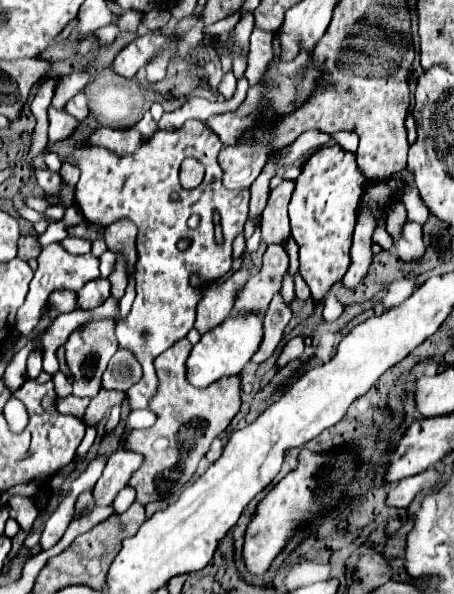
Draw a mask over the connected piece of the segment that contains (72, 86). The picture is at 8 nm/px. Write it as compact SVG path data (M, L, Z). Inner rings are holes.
M76 72L76 74L70 74L66 76L54 90L54 98L52 98L52 106L56 110L64 110L66 102L72 100L80 90L84 90L84 86L90 82L92 78L84 72Z

